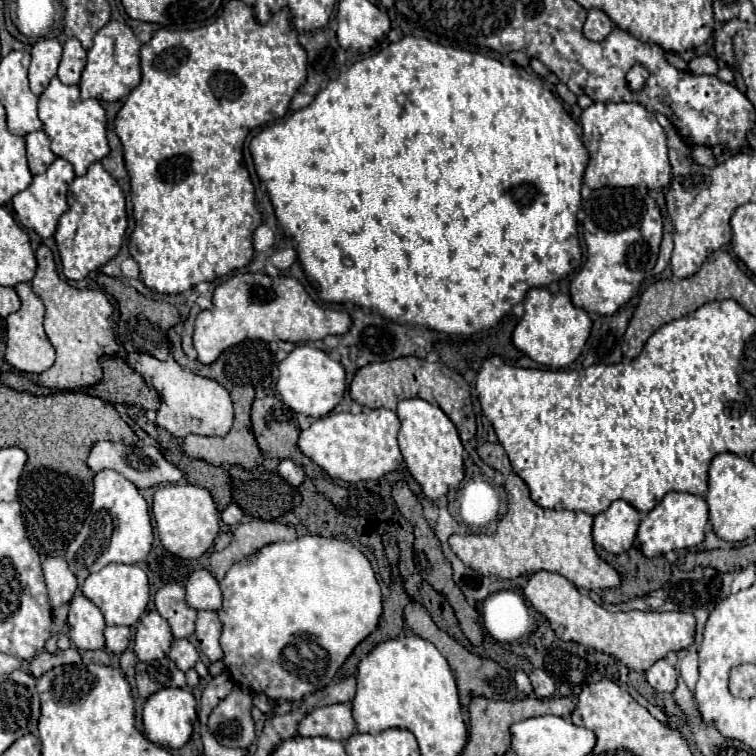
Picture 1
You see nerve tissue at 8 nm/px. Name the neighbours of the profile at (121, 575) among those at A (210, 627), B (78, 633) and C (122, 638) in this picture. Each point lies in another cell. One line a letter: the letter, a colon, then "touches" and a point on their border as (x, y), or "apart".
A: apart
B: touches (94, 605)
C: touches (120, 625)

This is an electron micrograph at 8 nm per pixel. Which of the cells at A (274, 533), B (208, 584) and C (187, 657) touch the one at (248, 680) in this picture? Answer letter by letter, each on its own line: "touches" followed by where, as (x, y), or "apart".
A: touches (256, 551)
B: touches (222, 594)
C: apart

